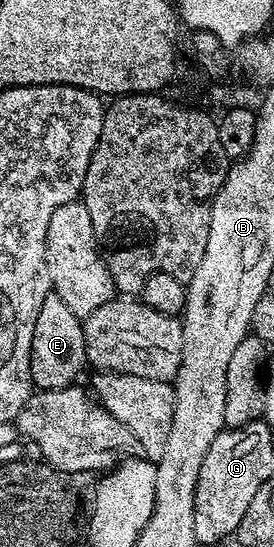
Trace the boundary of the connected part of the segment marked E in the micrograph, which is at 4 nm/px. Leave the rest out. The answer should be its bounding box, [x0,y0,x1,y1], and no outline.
[30,294,87,391]

